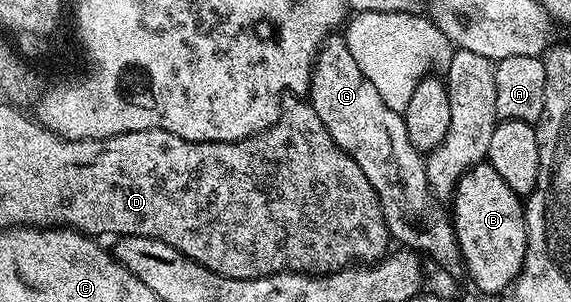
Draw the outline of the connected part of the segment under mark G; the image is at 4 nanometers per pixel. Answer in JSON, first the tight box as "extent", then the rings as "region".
{"extent":[307,35,466,277],"region":[[[330,35],[321,44],[321,50],[317,52],[317,60],[313,62],[313,74],[309,80],[307,100],[319,115],[323,127],[327,127],[331,139],[335,139],[338,147],[347,155],[351,155],[351,159],[355,159],[355,163],[359,163],[359,171],[363,171],[363,175],[367,175],[381,204],[390,238],[394,242],[402,241],[405,244],[402,246],[408,247],[426,258],[429,256],[433,261],[438,261],[443,268],[449,269],[451,276],[457,277],[460,273],[462,276],[466,272],[466,267],[461,258],[461,248],[457,242],[457,236],[453,233],[453,222],[446,206],[445,209],[441,206],[444,204],[438,200],[429,184],[422,150],[417,149],[411,143],[411,137],[407,135],[407,123],[404,116],[391,111],[391,107],[387,107],[387,103],[383,103],[379,91],[375,91],[371,79],[367,79],[367,75],[363,75],[363,71],[359,71],[359,63],[355,63],[355,58],[351,56],[344,36]]]}

